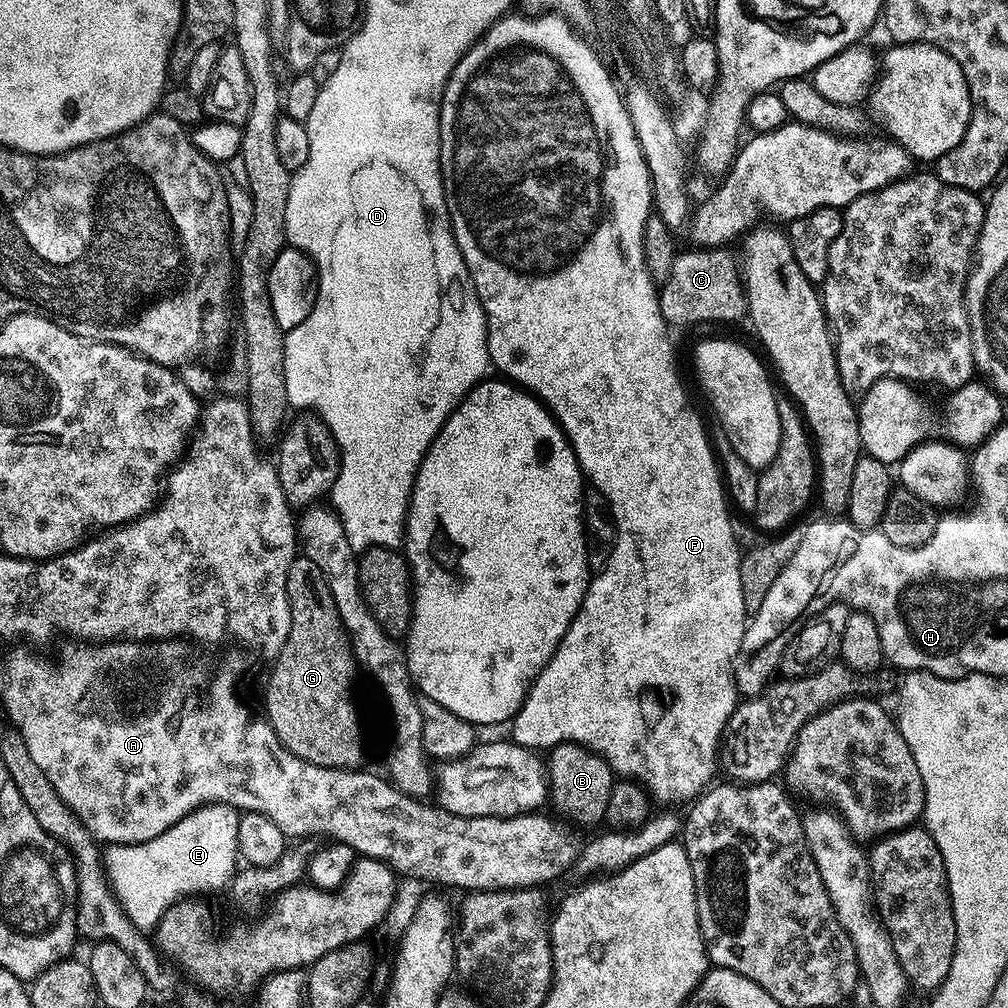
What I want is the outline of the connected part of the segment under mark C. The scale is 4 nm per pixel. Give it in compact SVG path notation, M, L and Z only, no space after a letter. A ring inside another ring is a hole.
M723 247L711 250L681 251L676 257L670 274L659 289L660 313L669 326L676 324L700 324L703 320L740 320L746 316L746 292L742 287L742 276L738 271L738 260Z

